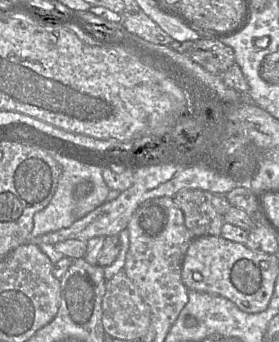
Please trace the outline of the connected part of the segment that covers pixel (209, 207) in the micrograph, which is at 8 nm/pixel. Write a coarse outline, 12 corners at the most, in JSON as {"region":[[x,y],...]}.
{"region":[[182,189],[173,200],[193,238],[220,236],[215,194]]}

